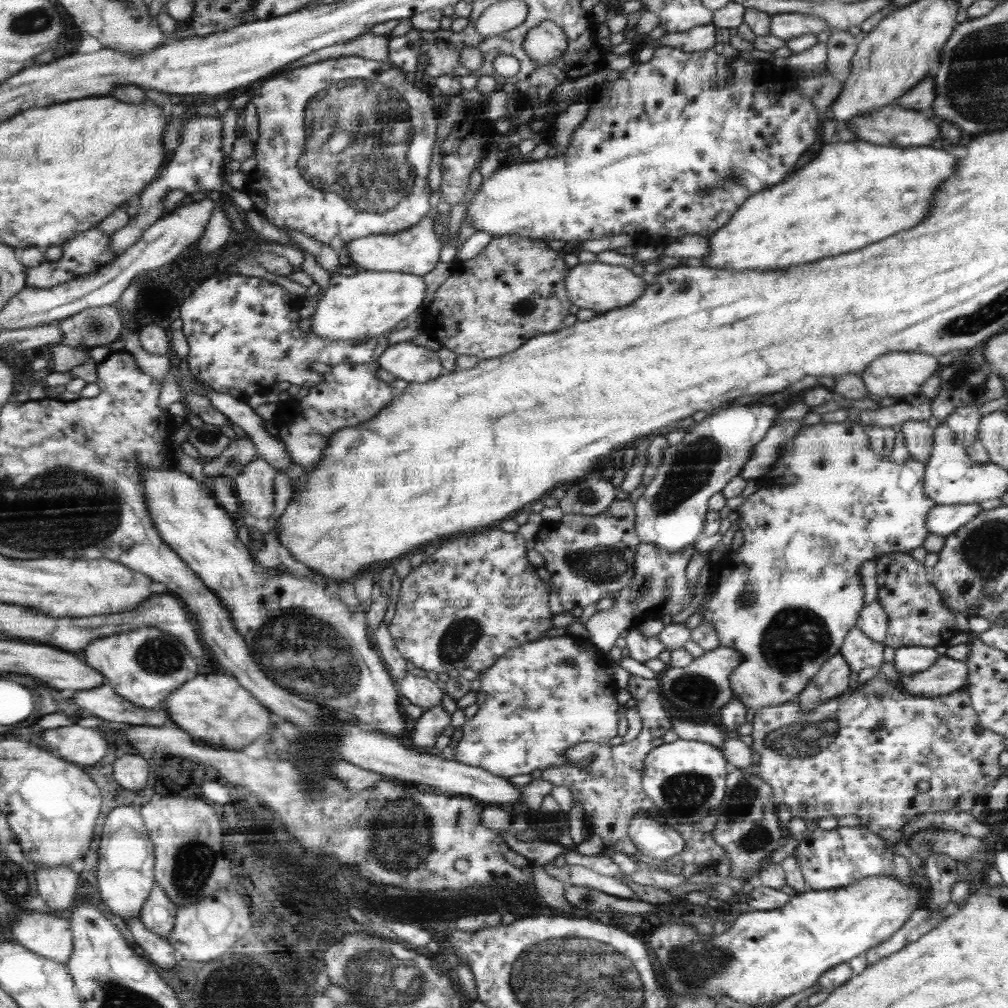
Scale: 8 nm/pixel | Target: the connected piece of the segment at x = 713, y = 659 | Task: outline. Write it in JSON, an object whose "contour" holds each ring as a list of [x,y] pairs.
{"contour":[[[720,645],[714,650],[705,651],[700,657],[694,657],[684,668],[667,666],[658,675],[665,702],[668,702],[670,709],[680,717],[716,720],[722,707],[735,697],[730,678],[742,662],[743,656],[738,649]]]}

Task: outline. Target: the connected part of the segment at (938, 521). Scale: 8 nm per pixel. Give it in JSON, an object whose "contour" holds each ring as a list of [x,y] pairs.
{"contour":[[[978,503],[936,505],[928,514],[927,528],[929,534],[948,536],[970,522],[982,512]]]}

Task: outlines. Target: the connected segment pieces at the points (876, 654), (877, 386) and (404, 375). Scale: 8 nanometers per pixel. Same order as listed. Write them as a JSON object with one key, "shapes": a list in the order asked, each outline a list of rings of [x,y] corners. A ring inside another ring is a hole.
{"shapes":[[[[855,626],[848,631],[840,653],[851,665],[851,671],[859,672],[866,667],[882,668],[884,647],[884,643],[870,639],[866,633]]],[[[888,352],[871,363],[866,371],[861,372],[865,388],[875,399],[896,397],[907,399],[908,396],[919,393],[928,378],[940,371],[942,366],[932,354],[922,352]]],[[[410,341],[390,346],[378,359],[380,368],[410,383],[428,383],[444,374],[437,352]]]]}

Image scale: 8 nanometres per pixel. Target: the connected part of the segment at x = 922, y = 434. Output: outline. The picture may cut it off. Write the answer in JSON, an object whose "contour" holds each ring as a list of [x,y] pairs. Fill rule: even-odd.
{"contour":[[[908,420],[902,422],[901,431],[904,433],[904,444],[911,459],[922,461],[926,466],[934,444],[934,429],[927,421]]]}

